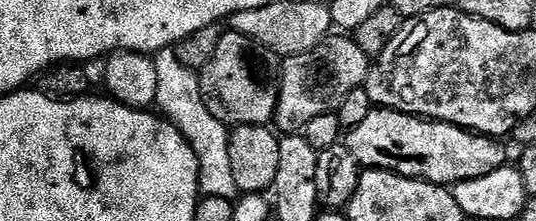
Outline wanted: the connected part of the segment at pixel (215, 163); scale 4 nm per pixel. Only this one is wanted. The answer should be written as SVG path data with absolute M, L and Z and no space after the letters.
M167 48L154 55L157 70L157 97L155 98L158 112L167 119L182 136L189 141L190 147L197 153L199 165L199 191L202 196L225 197L236 200L239 192L230 168L228 137L230 130L210 113L201 97L198 74L177 60L174 48Z

